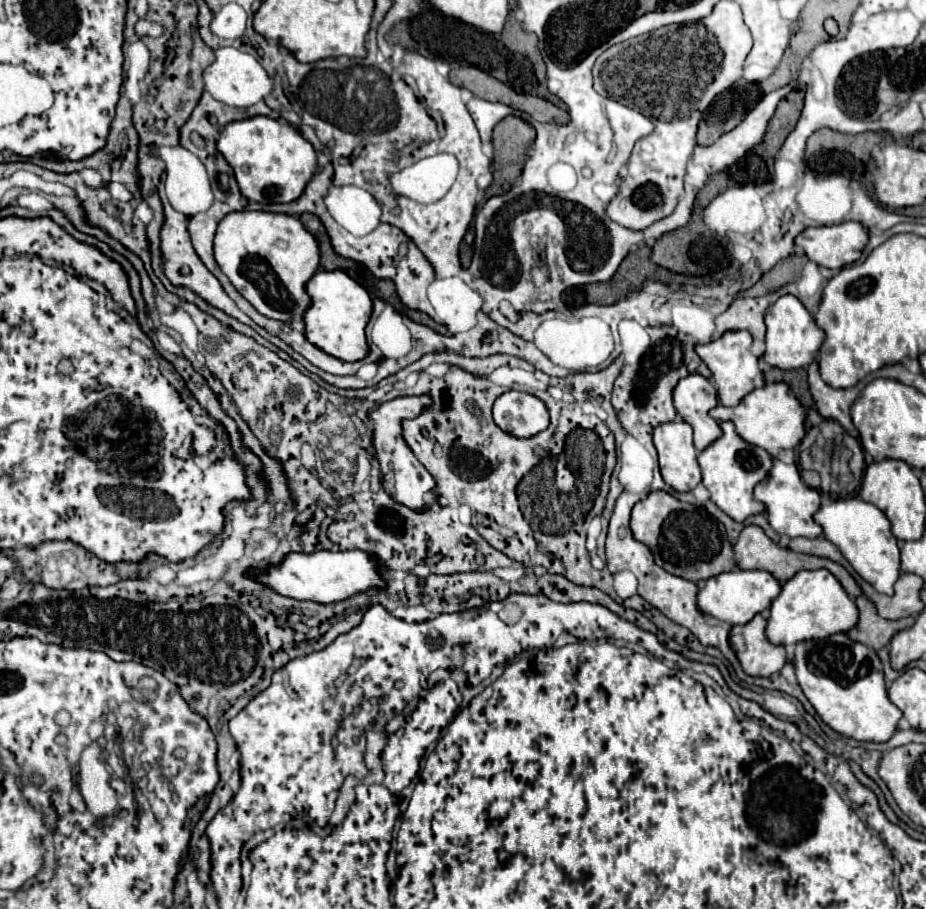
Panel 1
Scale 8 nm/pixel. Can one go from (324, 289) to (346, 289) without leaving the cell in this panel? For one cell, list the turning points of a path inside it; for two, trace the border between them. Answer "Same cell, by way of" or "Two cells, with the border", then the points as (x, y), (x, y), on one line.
Same cell, by way of (335, 289)

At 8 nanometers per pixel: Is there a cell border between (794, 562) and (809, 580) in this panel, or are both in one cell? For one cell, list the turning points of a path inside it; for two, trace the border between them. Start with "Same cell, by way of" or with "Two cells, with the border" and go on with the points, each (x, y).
Two cells, with the border (781, 584), (792, 579), (798, 571), (827, 569), (838, 579), (840, 585), (848, 592), (848, 595), (854, 598)

